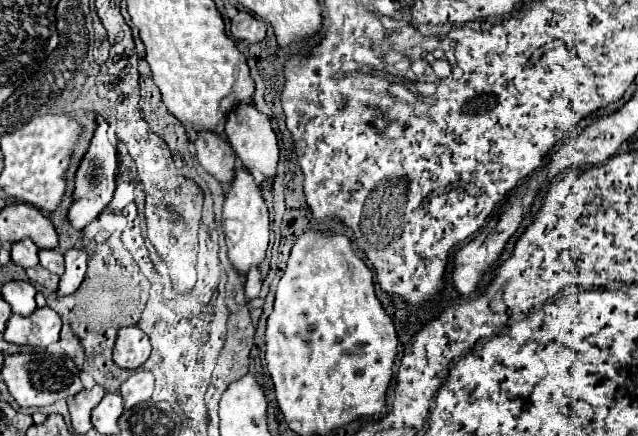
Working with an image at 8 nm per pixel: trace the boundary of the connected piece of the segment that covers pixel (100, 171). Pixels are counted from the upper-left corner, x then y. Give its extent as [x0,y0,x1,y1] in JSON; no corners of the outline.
[68,114,118,230]

